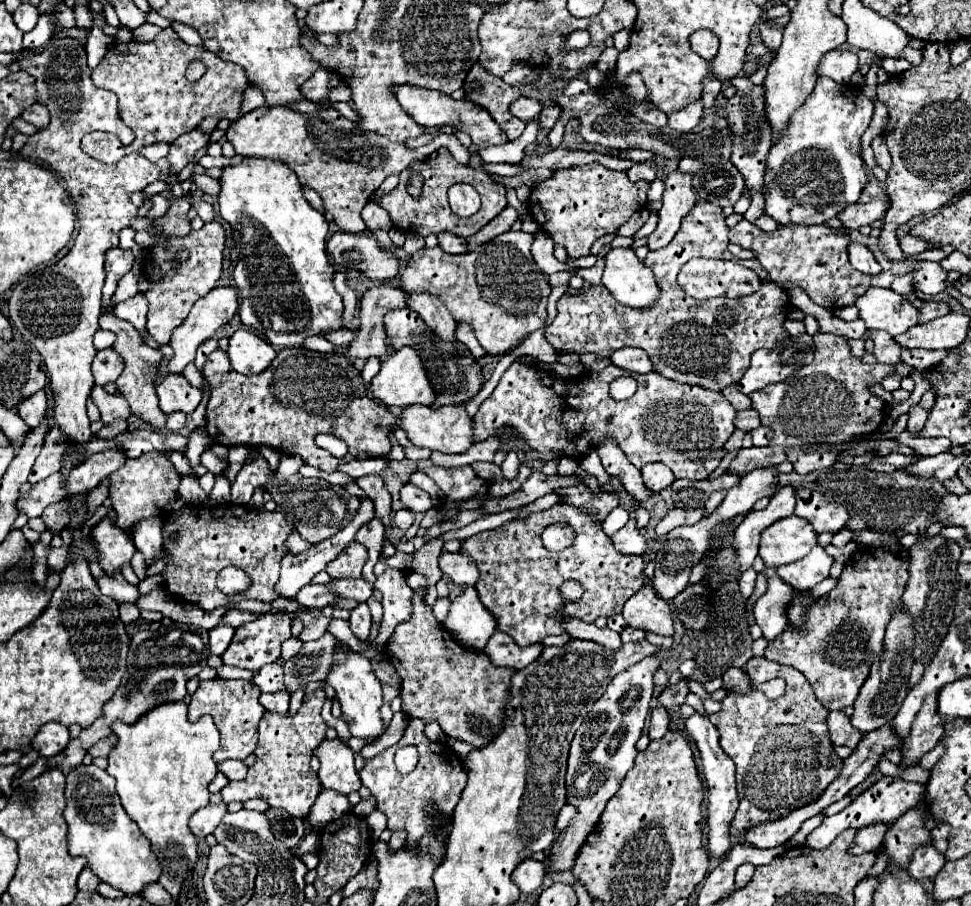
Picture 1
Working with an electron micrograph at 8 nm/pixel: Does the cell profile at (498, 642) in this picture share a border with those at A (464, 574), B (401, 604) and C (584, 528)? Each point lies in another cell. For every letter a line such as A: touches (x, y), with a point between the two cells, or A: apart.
A: apart
B: apart
C: touches (514, 640)

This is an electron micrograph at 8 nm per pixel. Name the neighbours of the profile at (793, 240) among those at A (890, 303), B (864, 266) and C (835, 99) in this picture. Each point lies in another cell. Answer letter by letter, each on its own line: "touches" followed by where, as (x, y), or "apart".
A: touches (862, 293)
B: touches (852, 264)
C: touches (802, 223)

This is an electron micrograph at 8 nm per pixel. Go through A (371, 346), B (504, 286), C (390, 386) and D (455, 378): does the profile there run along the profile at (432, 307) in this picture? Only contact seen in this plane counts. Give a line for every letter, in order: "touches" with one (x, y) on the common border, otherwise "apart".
A: touches (406, 297)
B: touches (437, 297)
C: apart
D: touches (428, 325)

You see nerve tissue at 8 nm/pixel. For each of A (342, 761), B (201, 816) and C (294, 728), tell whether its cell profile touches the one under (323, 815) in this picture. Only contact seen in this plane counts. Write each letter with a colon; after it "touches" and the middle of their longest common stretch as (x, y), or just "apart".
A: touches (334, 791)
B: apart
C: touches (314, 802)

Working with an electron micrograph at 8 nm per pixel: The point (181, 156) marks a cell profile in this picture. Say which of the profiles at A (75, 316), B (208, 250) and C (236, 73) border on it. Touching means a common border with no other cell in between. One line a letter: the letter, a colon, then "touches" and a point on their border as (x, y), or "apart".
A: touches (171, 166)
B: apart
C: touches (182, 134)

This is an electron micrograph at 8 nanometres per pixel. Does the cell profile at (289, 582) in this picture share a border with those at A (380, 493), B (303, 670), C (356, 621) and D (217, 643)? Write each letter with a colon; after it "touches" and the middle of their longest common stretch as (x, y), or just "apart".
A: touches (373, 505)
B: apart
C: apart
D: apart

